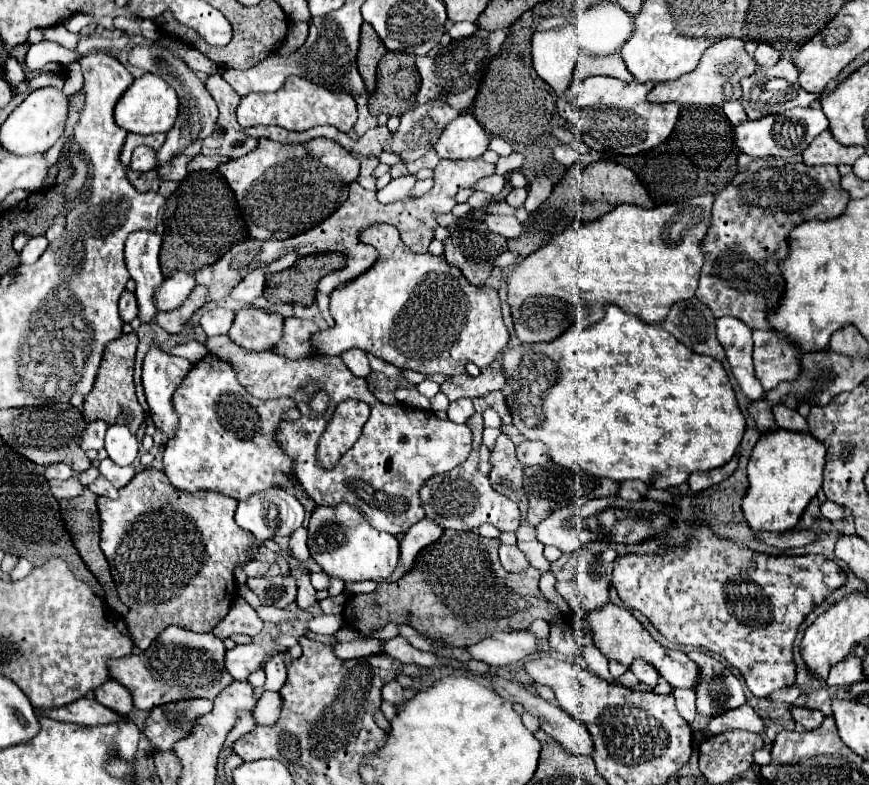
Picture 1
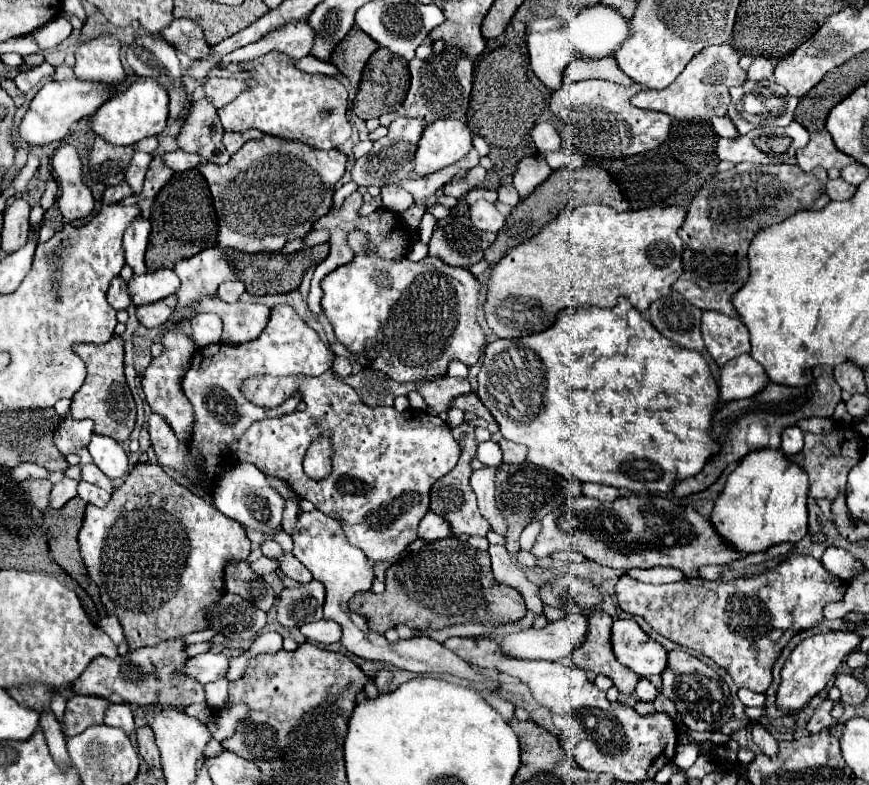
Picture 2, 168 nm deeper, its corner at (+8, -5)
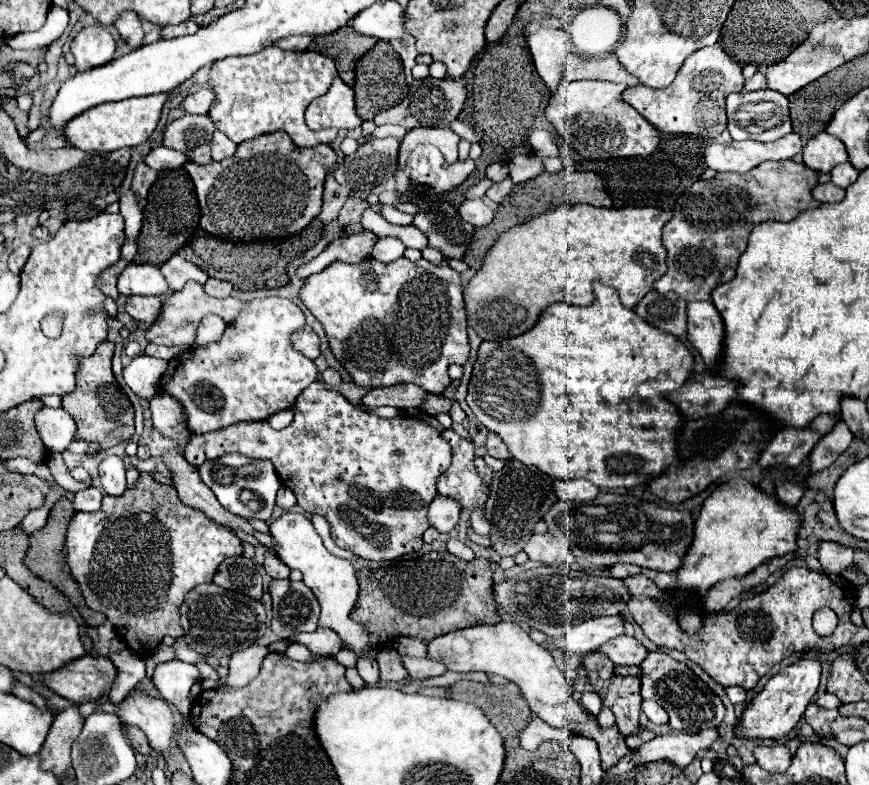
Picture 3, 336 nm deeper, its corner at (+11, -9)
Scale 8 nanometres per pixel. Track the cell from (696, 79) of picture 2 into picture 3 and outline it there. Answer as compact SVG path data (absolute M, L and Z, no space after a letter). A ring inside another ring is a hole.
M704 47L694 51L680 67L676 79L664 89L650 89L646 85L628 87L622 99L632 105L646 121L650 121L662 135L694 135L714 141L726 129L724 99L732 91L742 91L742 67L732 61L722 47Z

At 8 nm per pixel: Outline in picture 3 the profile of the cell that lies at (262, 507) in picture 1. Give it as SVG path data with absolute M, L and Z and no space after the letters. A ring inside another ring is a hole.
M222 455L220 459L212 459L198 467L200 479L208 483L216 499L224 509L238 517L256 517L256 519L270 519L274 509L276 491L280 489L282 481L276 475L276 469L268 459L252 459L248 455Z

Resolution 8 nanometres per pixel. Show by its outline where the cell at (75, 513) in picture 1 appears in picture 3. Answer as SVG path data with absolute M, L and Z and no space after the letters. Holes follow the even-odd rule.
M62 497L62 499L60 499L60 501L58 501L58 503L50 509L50 515L48 515L46 525L44 525L42 529L38 529L38 531L34 531L34 533L30 535L28 551L26 551L26 557L24 557L24 565L26 565L26 567L34 573L34 575L38 575L40 579L44 579L44 581L52 583L52 585L54 585L54 587L56 587L62 595L66 595L66 597L68 597L68 601L70 601L70 603L78 609L78 613L82 615L82 619L86 619L86 623L88 623L90 627L98 627L98 625L100 625L106 617L86 607L84 597L82 597L82 593L80 593L80 589L78 589L76 581L72 579L72 575L68 575L68 571L66 571L66 561L64 561L64 557L60 555L60 553L64 551L66 527L68 527L68 523L70 523L72 515L74 515L74 507L72 507L72 503L70 503L68 499L64 499L64 497Z

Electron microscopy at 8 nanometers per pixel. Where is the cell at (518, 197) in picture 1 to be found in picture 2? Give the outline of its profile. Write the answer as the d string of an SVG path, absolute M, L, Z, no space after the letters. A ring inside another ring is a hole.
M513 185L511 187L499 187L497 193L499 193L499 201L501 203L507 203L511 207L515 207L519 203L519 195L517 195L517 191L515 191Z

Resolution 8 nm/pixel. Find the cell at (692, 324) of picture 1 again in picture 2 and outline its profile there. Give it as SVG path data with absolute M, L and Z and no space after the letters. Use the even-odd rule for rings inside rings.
M677 293L659 299L649 307L649 321L663 337L671 339L679 347L699 353L705 351L705 343L701 337L701 317L703 311L687 303Z

